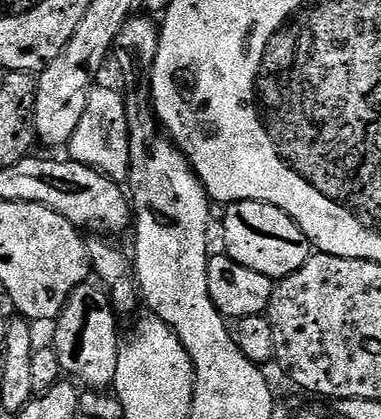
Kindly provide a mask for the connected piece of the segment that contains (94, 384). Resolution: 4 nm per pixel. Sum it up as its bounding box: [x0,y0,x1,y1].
[52,284,120,391]

